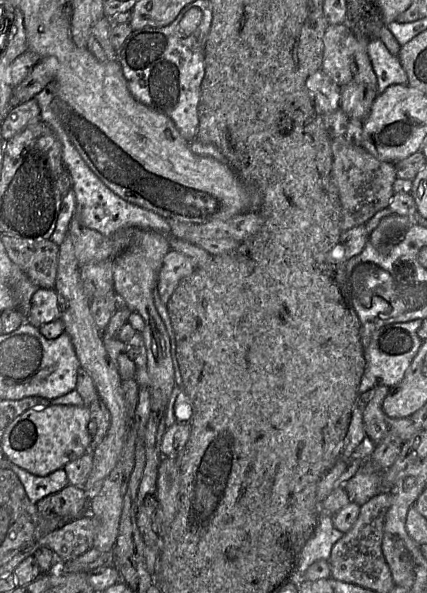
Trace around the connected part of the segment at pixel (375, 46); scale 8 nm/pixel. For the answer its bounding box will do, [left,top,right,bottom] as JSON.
[366,39,408,94]

